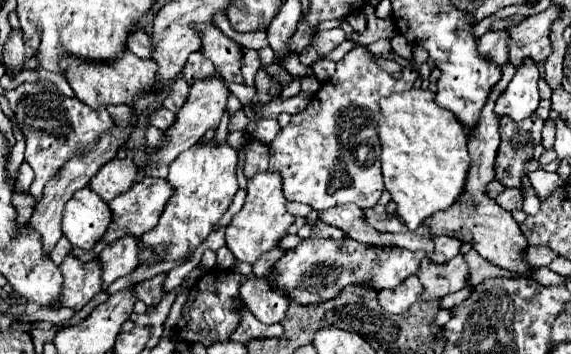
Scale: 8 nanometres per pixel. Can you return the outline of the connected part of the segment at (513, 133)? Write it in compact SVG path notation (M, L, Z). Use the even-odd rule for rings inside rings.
M531 114L519 124L509 118L499 120L501 144L495 160L495 180L505 188L521 188L525 160L533 156L533 148L541 142L541 128L543 120L537 114Z

